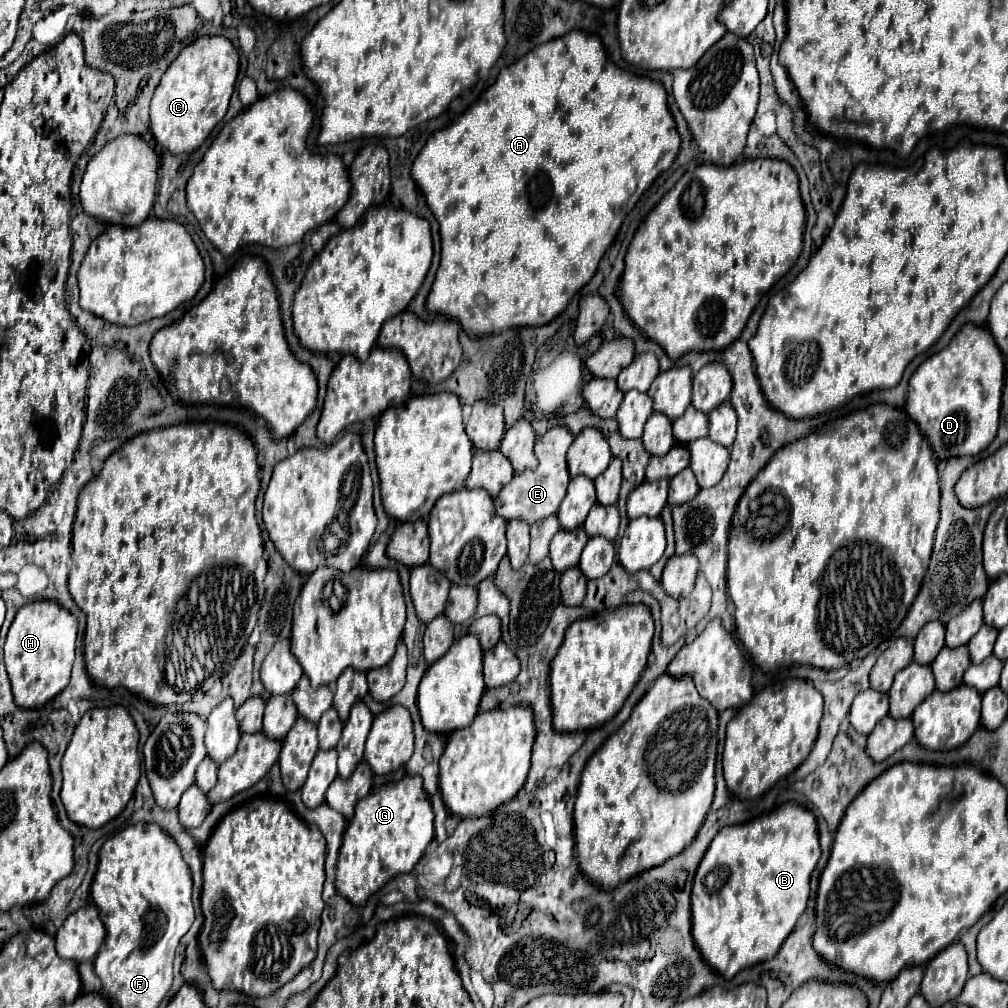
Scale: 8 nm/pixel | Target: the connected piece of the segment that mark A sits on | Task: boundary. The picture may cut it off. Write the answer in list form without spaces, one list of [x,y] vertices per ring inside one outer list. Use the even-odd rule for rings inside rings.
[[[571,30],[563,38],[555,38],[551,42],[535,46],[535,50],[525,54],[519,62],[503,68],[497,76],[497,82],[477,100],[475,106],[461,114],[457,122],[437,130],[413,162],[411,176],[419,184],[421,192],[425,194],[427,206],[441,226],[441,266],[427,296],[427,310],[455,318],[471,334],[491,334],[511,326],[549,324],[565,310],[569,300],[593,278],[593,274],[597,272],[597,264],[617,236],[625,214],[633,210],[635,202],[651,186],[651,182],[673,164],[679,148],[681,138],[675,128],[673,114],[669,112],[663,84],[619,70],[607,58],[605,48],[595,34]]]

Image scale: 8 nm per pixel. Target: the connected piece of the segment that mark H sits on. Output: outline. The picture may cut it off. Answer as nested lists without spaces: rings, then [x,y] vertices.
[[[35,600],[17,610],[3,646],[5,668],[17,706],[39,708],[53,700],[67,686],[75,660],[75,638],[75,616],[55,600]]]

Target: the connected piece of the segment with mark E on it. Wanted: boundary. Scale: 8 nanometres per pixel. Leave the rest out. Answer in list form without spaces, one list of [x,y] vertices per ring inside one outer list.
[[[553,426],[547,430],[541,438],[535,442],[535,458],[537,468],[527,468],[521,474],[515,474],[513,480],[503,486],[503,490],[495,498],[495,510],[501,518],[521,518],[527,524],[533,524],[537,520],[543,520],[557,512],[561,498],[565,496],[567,484],[569,484],[569,468],[567,468],[567,450],[573,442],[573,434],[567,430],[567,426]]]

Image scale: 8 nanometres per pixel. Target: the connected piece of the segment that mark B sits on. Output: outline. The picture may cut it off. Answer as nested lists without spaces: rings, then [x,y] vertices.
[[[785,802],[773,812],[749,820],[745,824],[723,828],[707,848],[693,884],[691,916],[693,938],[705,962],[731,980],[739,970],[771,960],[795,922],[805,912],[809,900],[809,880],[821,856],[817,820],[811,810],[797,802]]]

